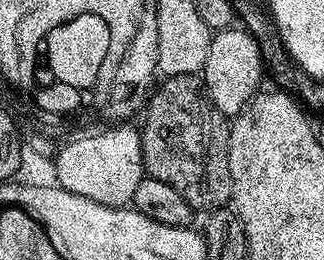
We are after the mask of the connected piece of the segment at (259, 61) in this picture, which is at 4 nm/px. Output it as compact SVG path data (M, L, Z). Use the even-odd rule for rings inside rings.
M235 25L224 31L214 32L209 53L205 57L201 78L207 98L221 114L228 117L240 115L247 108L247 102L260 90L259 82L264 82L265 79L263 58L257 41L245 29L240 29Z

